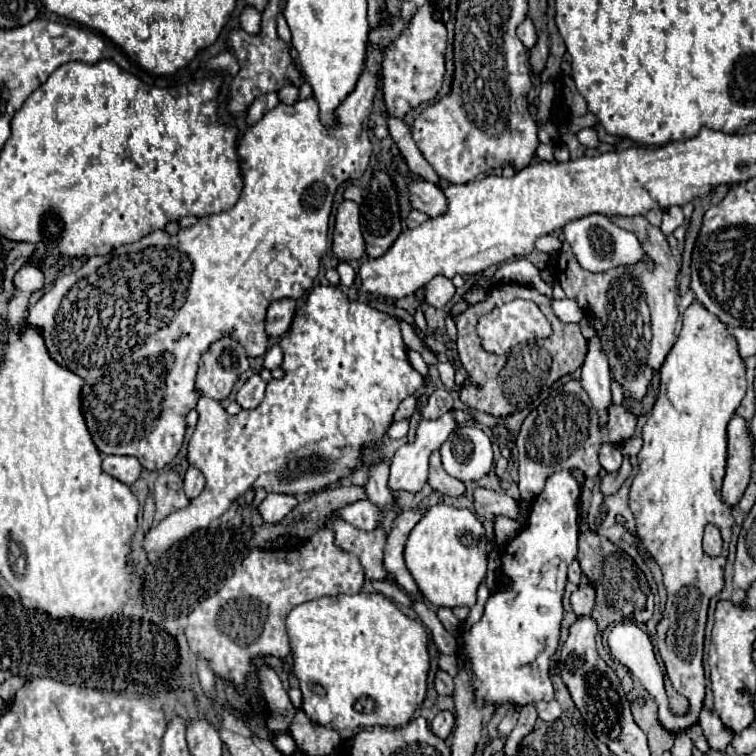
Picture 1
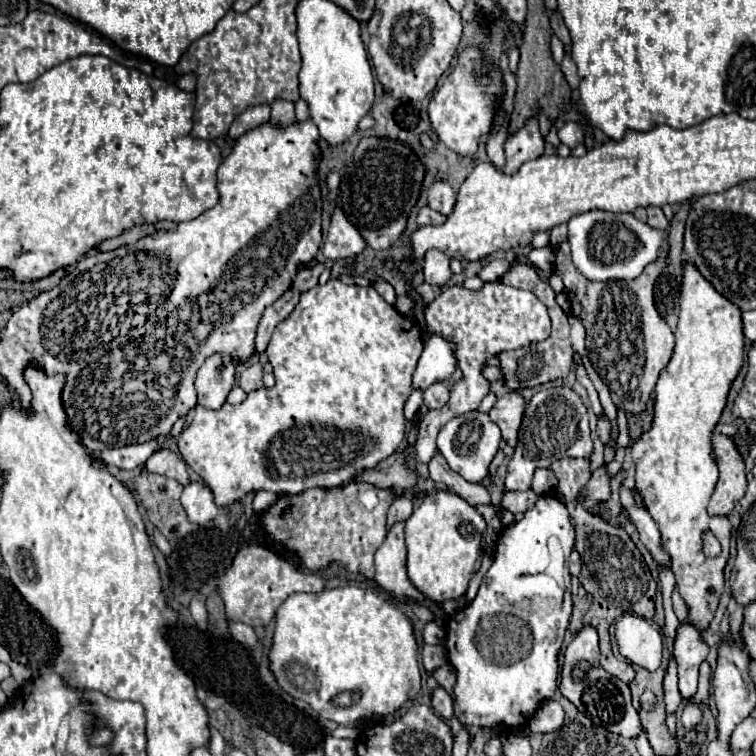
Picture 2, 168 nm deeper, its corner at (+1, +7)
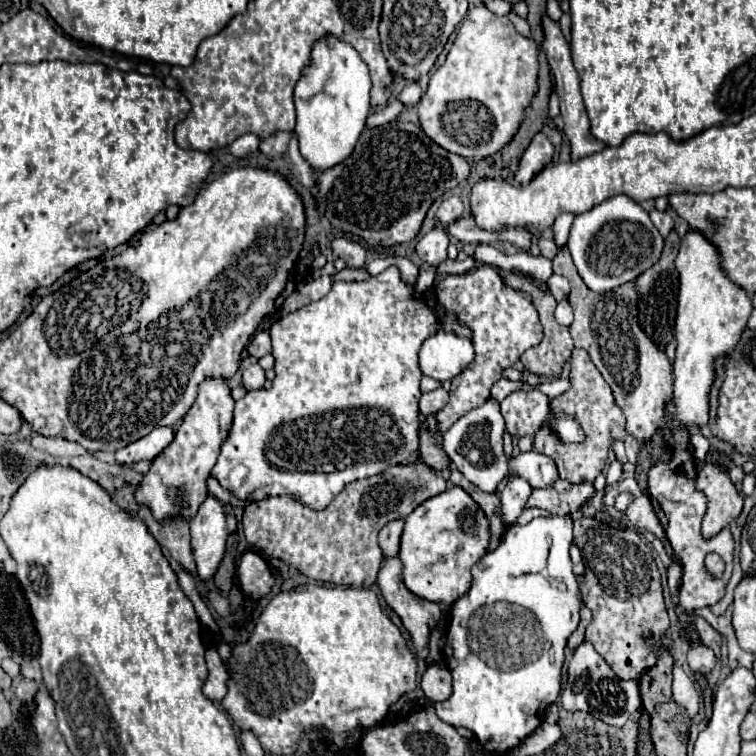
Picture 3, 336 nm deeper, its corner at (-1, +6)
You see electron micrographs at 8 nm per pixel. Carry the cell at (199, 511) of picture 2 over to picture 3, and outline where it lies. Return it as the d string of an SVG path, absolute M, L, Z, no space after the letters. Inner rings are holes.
M208 495L202 501L198 513L190 519L190 529L192 529L192 551L198 565L198 577L200 581L206 583L218 569L228 537L226 517L216 497Z

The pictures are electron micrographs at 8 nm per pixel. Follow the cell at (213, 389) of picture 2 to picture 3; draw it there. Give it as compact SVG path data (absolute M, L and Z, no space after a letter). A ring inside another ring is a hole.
M212 377L198 385L198 397L176 431L174 441L152 461L150 471L136 491L136 501L148 505L158 521L168 515L184 515L188 519L196 515L200 503L208 497L206 479L216 463L220 443L228 435L232 411L234 399L230 395L228 379Z

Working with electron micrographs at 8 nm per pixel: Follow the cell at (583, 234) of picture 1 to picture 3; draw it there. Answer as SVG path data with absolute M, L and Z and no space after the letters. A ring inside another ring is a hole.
M626 195L610 197L594 209L576 215L568 239L568 249L582 281L598 293L634 281L658 261L662 245L664 239L652 225L648 213Z

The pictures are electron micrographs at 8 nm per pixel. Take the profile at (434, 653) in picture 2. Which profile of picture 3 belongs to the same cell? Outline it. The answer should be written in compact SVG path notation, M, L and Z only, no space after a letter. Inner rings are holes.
M398 555L394 557L386 557L384 563L382 563L382 569L378 573L378 587L386 599L386 603L400 615L404 627L410 631L412 635L412 641L414 641L414 647L416 647L416 653L420 659L428 659L428 633L430 629L438 623L440 619L440 607L432 601L426 601L426 599L420 599L416 597L414 593L410 593L402 581L402 561Z

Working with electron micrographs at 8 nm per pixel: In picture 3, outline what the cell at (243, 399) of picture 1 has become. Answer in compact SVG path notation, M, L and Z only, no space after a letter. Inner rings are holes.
M256 363L256 365L250 365L246 371L244 371L244 387L250 391L250 389L262 389L266 377L264 377L264 369Z

